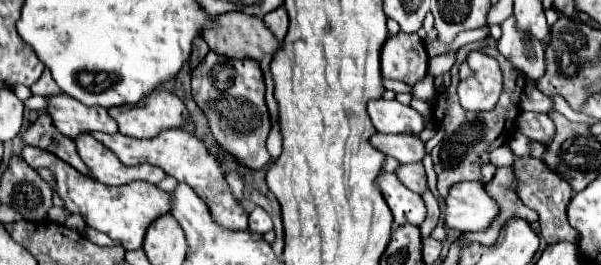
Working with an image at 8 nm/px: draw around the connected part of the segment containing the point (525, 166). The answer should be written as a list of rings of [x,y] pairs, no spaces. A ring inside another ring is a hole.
[[[523,157],[517,159],[515,167],[515,177],[517,177],[517,193],[523,199],[523,203],[539,213],[539,223],[541,223],[541,235],[547,241],[547,245],[555,245],[559,241],[569,241],[577,243],[579,233],[573,229],[567,221],[567,205],[573,199],[573,189],[571,185],[565,183],[563,177],[559,177],[555,171],[551,171],[541,159],[531,159],[525,161]]]

